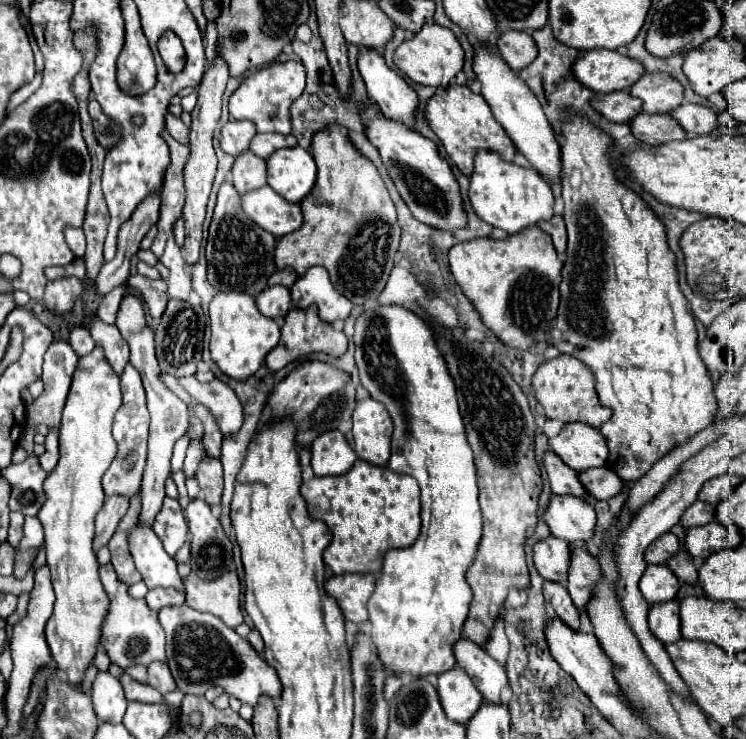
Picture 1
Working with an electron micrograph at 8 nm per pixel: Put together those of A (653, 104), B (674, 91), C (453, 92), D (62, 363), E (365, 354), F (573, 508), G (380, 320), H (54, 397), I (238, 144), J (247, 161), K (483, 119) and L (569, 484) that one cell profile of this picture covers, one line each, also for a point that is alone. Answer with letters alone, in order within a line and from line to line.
A B
C K
D H
E G
F
I
J
L

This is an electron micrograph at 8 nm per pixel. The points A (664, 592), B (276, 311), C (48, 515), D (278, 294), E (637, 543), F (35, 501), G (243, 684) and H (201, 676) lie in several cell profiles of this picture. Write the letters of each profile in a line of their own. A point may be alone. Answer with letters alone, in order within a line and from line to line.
A
B D
C
E
F
G H

